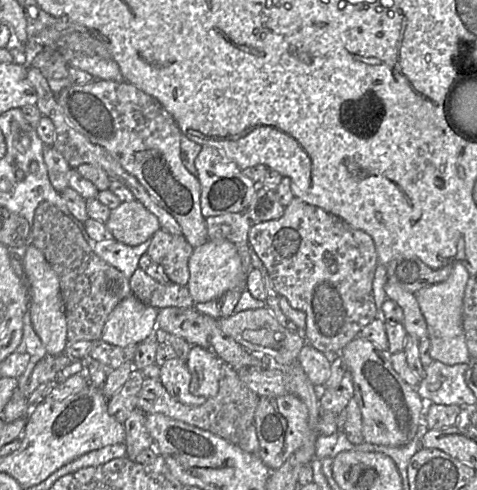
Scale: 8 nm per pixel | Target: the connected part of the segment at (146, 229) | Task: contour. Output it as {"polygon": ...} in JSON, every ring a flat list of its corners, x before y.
{"polygon":[[135,199,112,209,105,225,116,241,129,246,142,244,160,229,158,218]]}

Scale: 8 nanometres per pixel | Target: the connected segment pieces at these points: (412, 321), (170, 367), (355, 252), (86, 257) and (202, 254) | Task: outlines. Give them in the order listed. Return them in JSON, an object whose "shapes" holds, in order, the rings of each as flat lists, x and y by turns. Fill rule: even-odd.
{"shapes":[[[387,281,384,290,387,298,395,301,403,310,403,326,409,335,418,339,428,337,427,323,420,310,414,293,408,292,397,284]],[[179,357,168,360,160,366,159,379,165,389,183,404,200,406,207,400,205,396,191,392,192,373,185,361]],[[294,197,292,201,285,207,284,214,279,219,252,224,248,232,248,241,251,248,255,251,266,268,275,291,279,295,285,297,292,308,305,313,306,326,302,334,306,339,306,343,310,344,318,351,329,356,340,355,341,350,350,341,358,336,361,329,378,317,378,310,375,305,372,284,379,261,374,241,366,232,351,227,339,217,326,212,320,207,306,203,298,197]],[[47,201,41,202,35,211,31,239,59,278,65,305,68,343,99,340,111,312,132,294,129,280,117,268,98,257,77,224]],[[207,240,194,248,189,259,189,281,187,288,195,304,219,300,227,291,235,288,246,289,246,273,236,246,229,240]]]}

